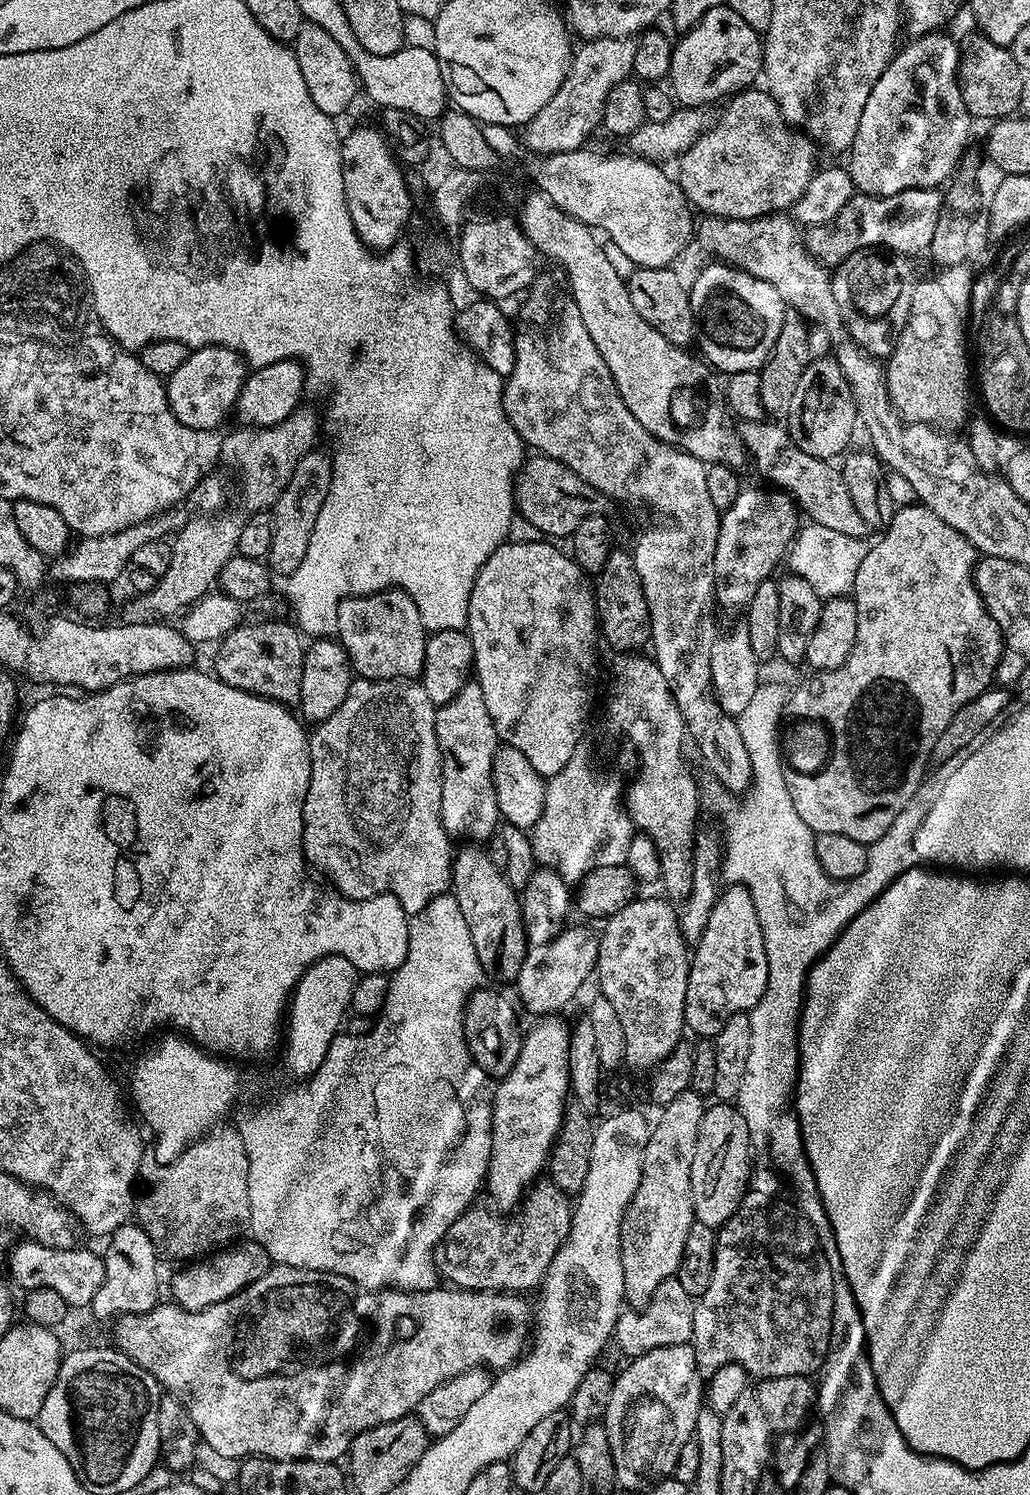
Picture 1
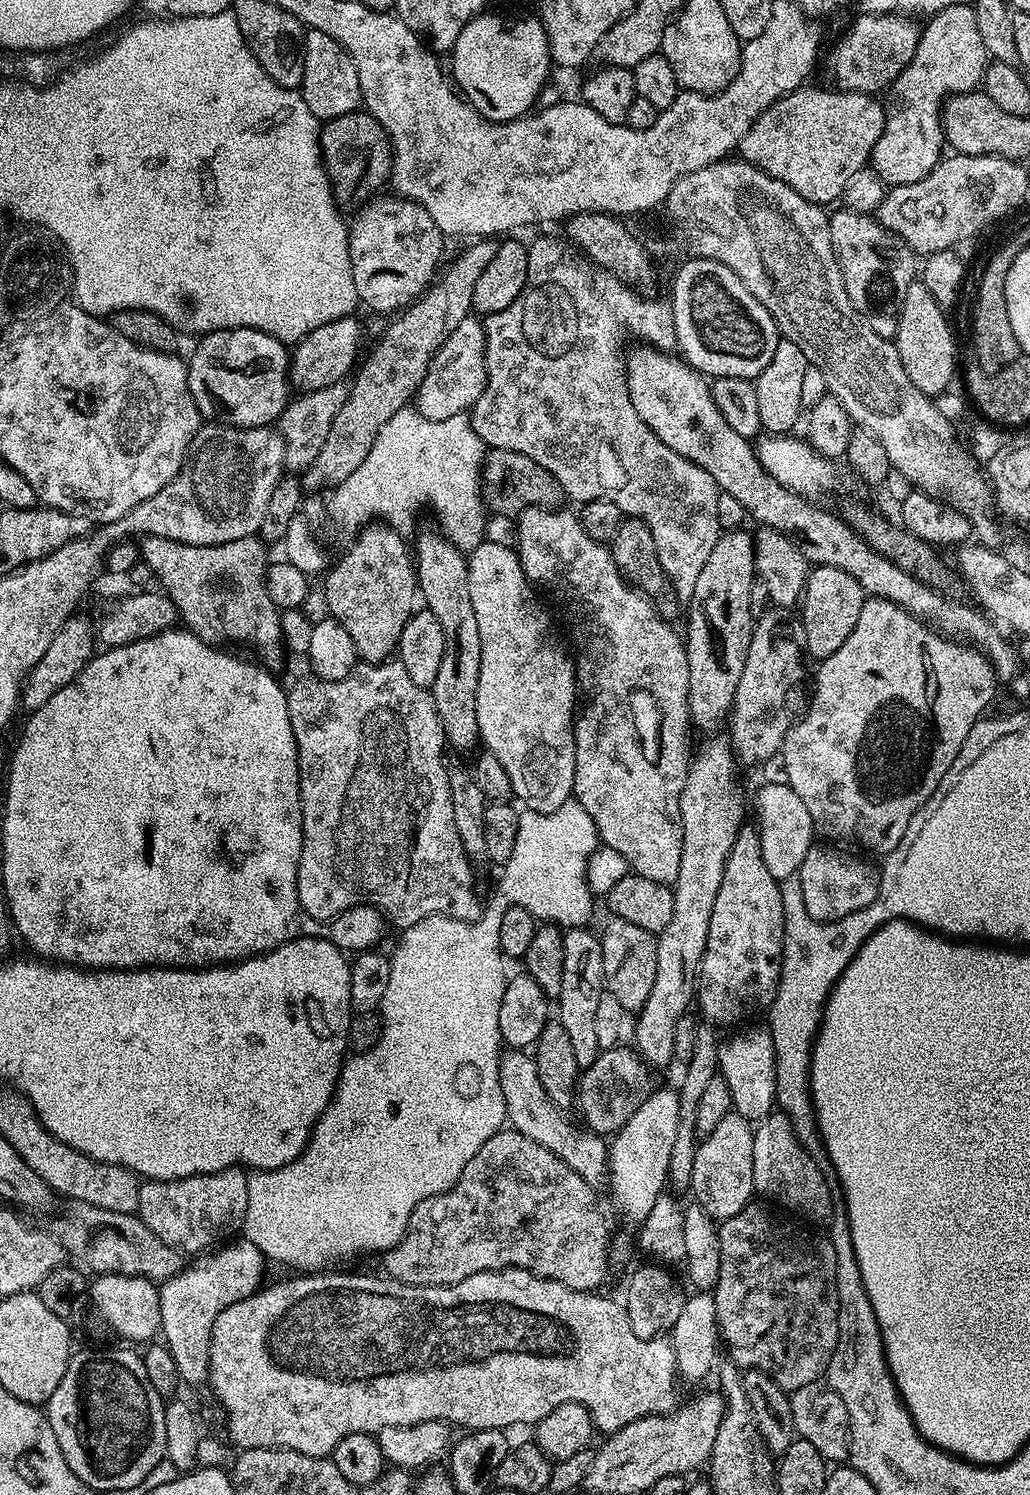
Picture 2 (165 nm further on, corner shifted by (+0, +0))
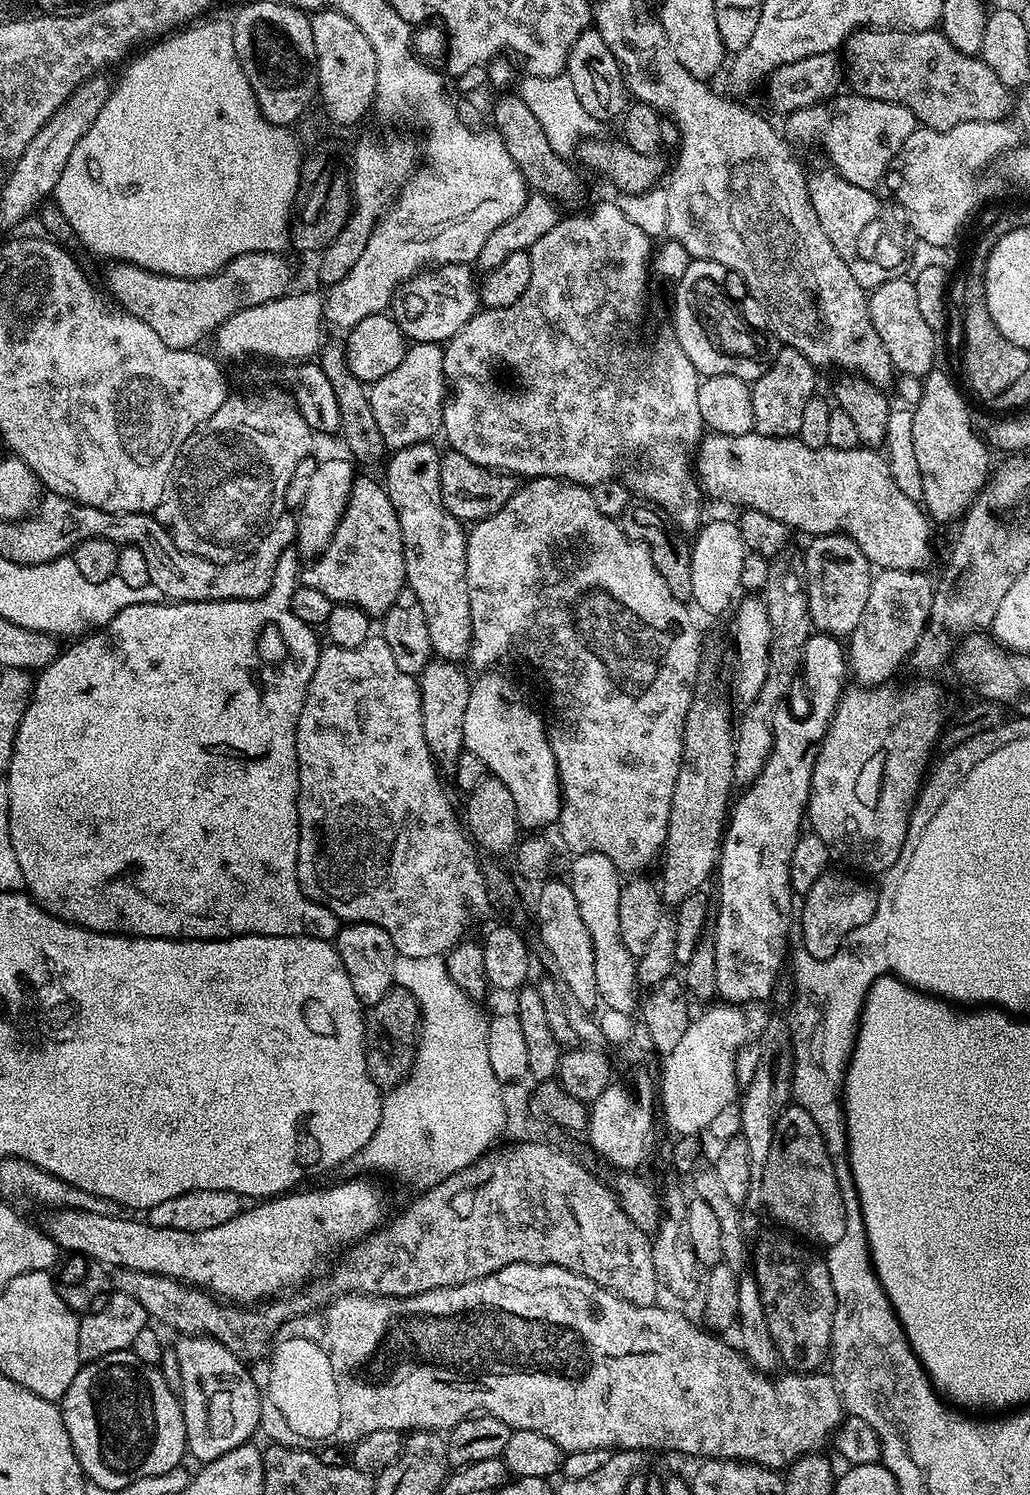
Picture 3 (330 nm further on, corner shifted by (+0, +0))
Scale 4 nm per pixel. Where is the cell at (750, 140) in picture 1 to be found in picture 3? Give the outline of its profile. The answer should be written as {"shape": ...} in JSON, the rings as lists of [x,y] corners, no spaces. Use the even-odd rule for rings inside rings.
{"shape":[[[837,94],[819,104],[787,113],[787,139],[793,145],[821,144],[828,155],[827,163],[836,169],[839,176],[846,178],[846,182],[879,189],[892,160],[898,150],[902,150],[902,142],[906,142],[906,138],[910,138],[912,131],[918,127],[916,115],[901,104],[855,94],[844,95]]]}

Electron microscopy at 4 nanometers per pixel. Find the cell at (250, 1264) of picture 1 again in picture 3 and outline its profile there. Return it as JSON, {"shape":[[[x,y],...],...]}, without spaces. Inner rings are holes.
{"shape":[[[185,1336],[179,1337],[177,1344],[174,1344],[173,1350],[178,1358],[180,1365],[181,1377],[182,1377],[182,1393],[180,1395],[181,1408],[183,1410],[184,1425],[186,1426],[188,1452],[190,1456],[194,1456],[200,1460],[199,1463],[205,1464],[210,1461],[217,1460],[222,1454],[228,1453],[232,1449],[236,1449],[238,1445],[247,1443],[251,1438],[252,1434],[259,1429],[260,1416],[261,1416],[261,1402],[260,1402],[260,1391],[256,1386],[256,1379],[253,1373],[249,1373],[249,1368],[242,1360],[238,1359],[236,1355],[222,1346],[216,1339],[210,1339],[208,1336]]]}

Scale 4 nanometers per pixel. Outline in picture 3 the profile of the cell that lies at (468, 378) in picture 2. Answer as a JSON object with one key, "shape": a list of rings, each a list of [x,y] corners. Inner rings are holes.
{"shape":[[[413,343],[405,351],[402,362],[382,378],[367,385],[370,410],[378,421],[378,430],[388,450],[423,444],[441,431],[444,423],[446,381],[444,379],[444,349],[438,344]]]}

